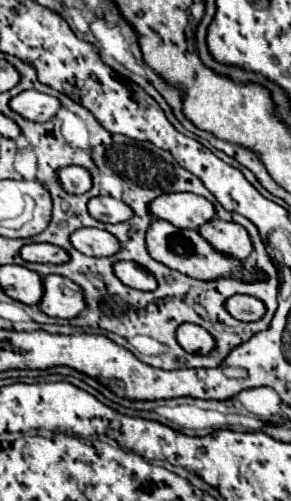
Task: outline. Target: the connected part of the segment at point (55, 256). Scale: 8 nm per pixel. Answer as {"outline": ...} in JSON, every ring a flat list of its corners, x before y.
{"outline":[[41,242,41,244,27,244,21,248,21,258,27,262,45,262,45,264,65,264,69,262,67,250,59,246]]}

